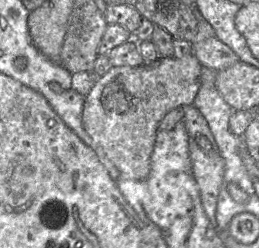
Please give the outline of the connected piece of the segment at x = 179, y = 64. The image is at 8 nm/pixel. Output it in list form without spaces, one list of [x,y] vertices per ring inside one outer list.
[[[191,53],[182,58],[159,57],[155,62],[136,67],[113,67],[103,76],[96,78],[91,90],[85,96],[83,127],[93,141],[103,149],[108,159],[120,172],[121,177],[137,181],[148,177],[159,125],[172,109],[193,105],[202,85],[202,67],[197,57]]]

